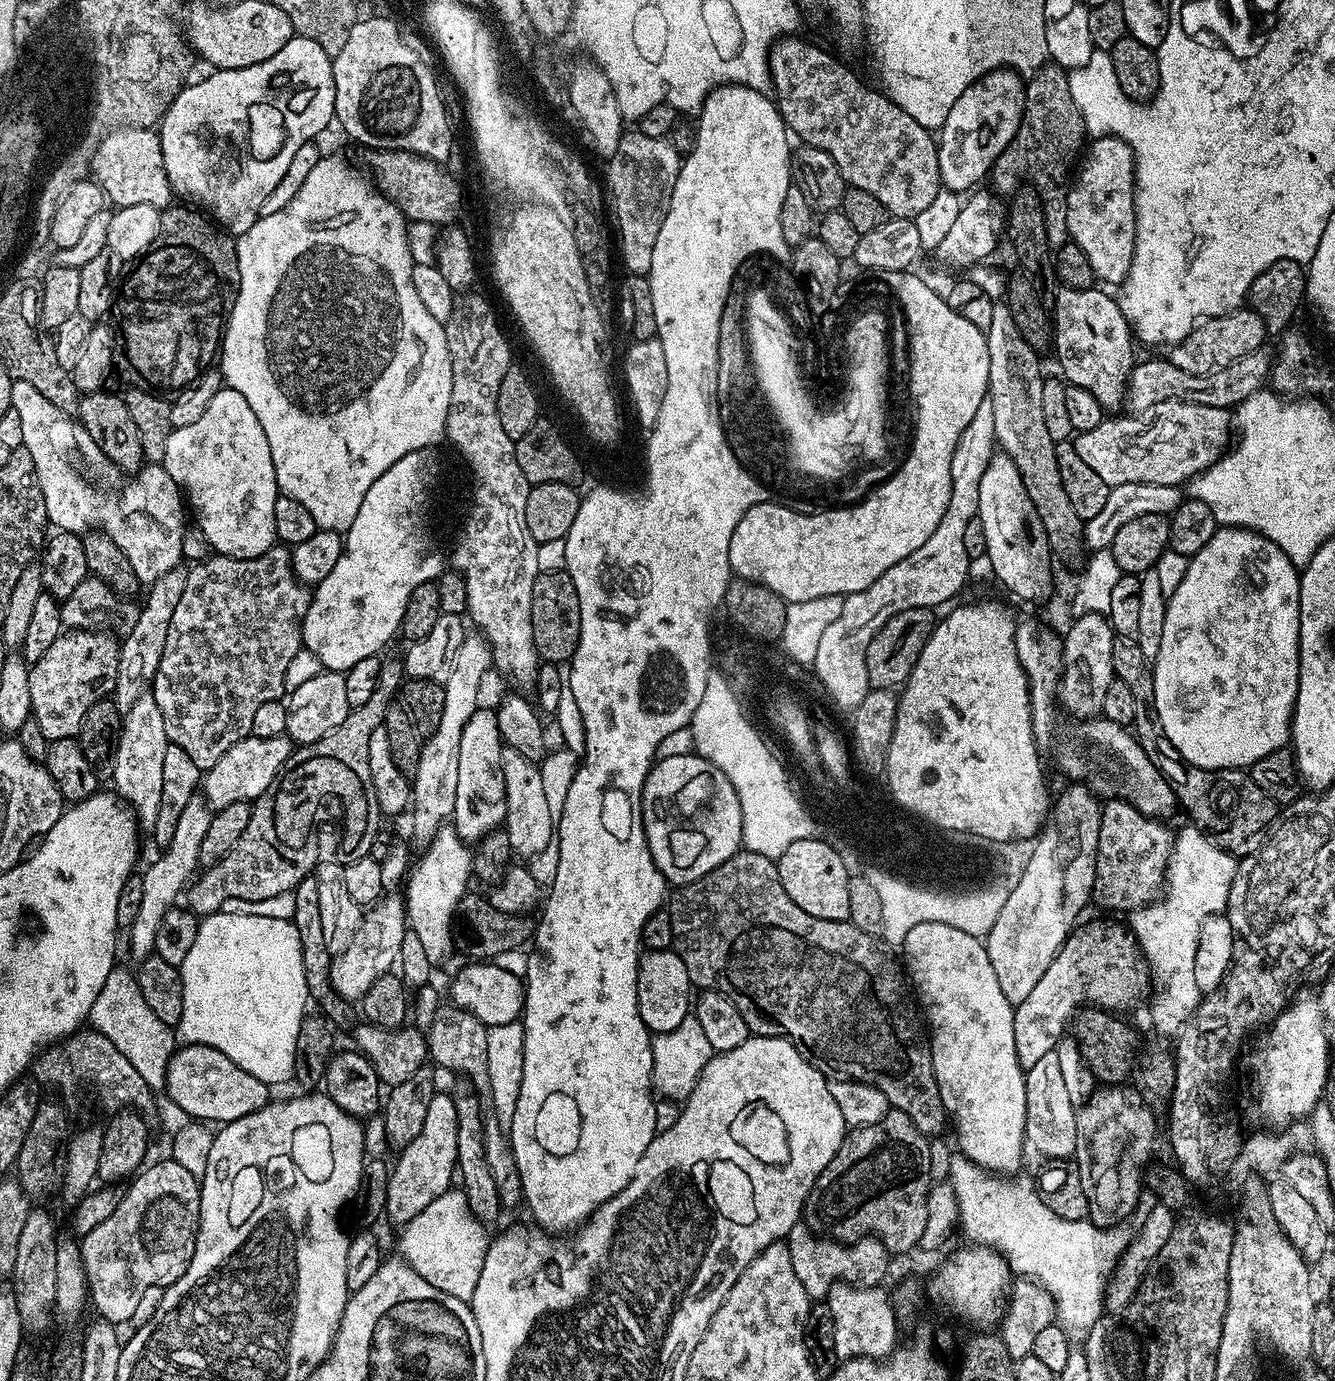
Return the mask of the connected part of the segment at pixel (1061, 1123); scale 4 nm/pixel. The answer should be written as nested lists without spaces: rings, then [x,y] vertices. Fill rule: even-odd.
[[[1055,1050],[1042,1054],[1039,1062],[1026,1069],[1026,1126],[1024,1127],[1024,1143],[1032,1148],[1048,1162],[1066,1160],[1075,1157],[1077,1150],[1076,1132],[1073,1121],[1077,1109],[1072,1103],[1066,1082],[1062,1078],[1062,1069],[1058,1063],[1058,1054]]]

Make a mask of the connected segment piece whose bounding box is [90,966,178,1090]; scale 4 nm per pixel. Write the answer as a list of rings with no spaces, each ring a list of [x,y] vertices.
[[[123,966],[112,969],[110,978],[106,978],[106,986],[102,986],[98,998],[94,998],[96,1005],[96,1019],[91,1027],[101,1032],[126,1058],[130,1058],[134,1070],[146,1078],[146,1086],[153,1090],[163,1089],[167,1078],[168,1060],[178,1047],[178,1036],[169,1025],[162,1022],[162,1018],[154,1015],[154,1010],[146,1006],[146,998],[142,998],[142,990],[136,985],[136,977]]]

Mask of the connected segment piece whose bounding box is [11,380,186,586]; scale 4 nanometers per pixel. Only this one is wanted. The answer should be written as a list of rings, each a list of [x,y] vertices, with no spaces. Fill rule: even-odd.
[[[14,380],[12,409],[22,421],[22,447],[30,450],[30,458],[34,458],[36,481],[42,490],[42,502],[46,506],[48,524],[53,529],[62,532],[87,534],[99,530],[109,536],[126,554],[130,566],[134,570],[137,581],[149,586],[164,574],[179,569],[184,555],[182,554],[182,534],[186,527],[186,504],[182,499],[180,487],[170,478],[163,463],[148,462],[131,478],[126,479],[126,473],[110,458],[98,454],[95,442],[86,434],[86,430],[73,417],[66,415],[54,402],[42,398],[30,382]]]

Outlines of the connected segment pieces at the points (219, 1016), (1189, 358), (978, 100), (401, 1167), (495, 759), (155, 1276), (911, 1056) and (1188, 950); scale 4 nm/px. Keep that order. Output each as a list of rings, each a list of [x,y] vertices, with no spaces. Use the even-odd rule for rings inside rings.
[[[220,911],[215,912],[213,916],[203,917],[200,920],[198,934],[194,938],[194,946],[190,946],[190,954],[186,954],[186,962],[182,962],[179,969],[182,982],[182,1018],[178,1025],[178,1036],[184,1044],[201,1044],[214,1050],[222,1050],[222,1054],[226,1054],[235,1064],[244,1064],[251,1056],[264,1056],[263,1081],[269,1088],[275,1085],[274,1080],[293,1079],[298,1030],[306,1015],[304,1007],[310,1004],[310,993],[306,986],[306,974],[302,970],[302,942],[291,920],[254,917],[247,914],[224,914]]]
[[[1241,306],[1234,312],[1209,316],[1207,320],[1197,324],[1181,344],[1171,349],[1170,359],[1174,366],[1201,376],[1215,368],[1225,368],[1227,364],[1246,354],[1261,351],[1265,347],[1264,336],[1266,337],[1264,319],[1253,312],[1251,307]]]
[[[1011,67],[995,68],[980,80],[975,80],[967,90],[963,91],[962,98],[958,98],[958,102],[954,102],[950,114],[946,114],[946,122],[938,130],[938,139],[936,140],[940,183],[945,189],[957,194],[967,193],[979,185],[976,183],[983,176],[985,179],[991,173],[994,162],[1007,150],[1008,143],[1015,138],[1020,120],[1024,117],[1025,87],[1026,84],[1021,73]]]
[[[437,1091],[427,1107],[426,1118],[423,1119],[421,1133],[404,1148],[399,1149],[400,1156],[391,1165],[389,1174],[388,1193],[384,1211],[396,1226],[403,1226],[410,1222],[434,1198],[449,1191],[454,1184],[456,1172],[456,1151],[458,1150],[458,1116],[454,1110],[454,1102],[449,1093]]]
[[[481,706],[462,730],[462,742],[458,745],[458,790],[454,798],[454,810],[450,820],[458,836],[465,842],[479,842],[484,836],[503,825],[506,818],[506,782],[502,774],[502,750],[505,745],[500,739],[496,713],[491,707]]]
[[[171,1158],[150,1164],[128,1184],[133,1183],[128,1192],[126,1188],[121,1195],[118,1210],[114,1210],[102,1226],[94,1226],[94,1230],[79,1241],[91,1307],[96,1307],[104,1315],[101,1317],[113,1326],[126,1323],[139,1310],[144,1295],[151,1288],[163,1290],[178,1282],[178,1278],[186,1274],[186,1266],[190,1266],[190,1258],[194,1254],[196,1226],[200,1221],[199,1179]]]
[[[747,850],[736,852],[726,862],[722,862],[722,866],[710,870],[710,874],[689,884],[679,885],[673,892],[676,893],[673,896],[671,893],[666,904],[666,911],[672,923],[672,948],[682,958],[682,963],[686,965],[686,974],[690,974],[690,982],[697,989],[720,992],[726,998],[730,998],[730,1002],[738,1006],[738,1014],[746,1018],[749,1033],[758,1036],[780,1036],[784,1040],[789,1040],[794,1050],[798,1050],[798,1054],[802,1054],[802,1058],[806,1058],[806,1062],[813,1064],[819,1072],[824,1073],[825,1077],[837,1080],[857,1080],[882,1090],[882,1094],[886,1094],[889,1105],[895,1111],[909,1116],[916,1129],[925,1138],[936,1138],[943,1133],[940,1131],[943,1130],[944,1124],[946,1128],[946,1113],[942,1098],[938,1094],[938,1082],[934,1078],[932,1050],[921,1021],[920,1024],[916,1021],[917,1009],[914,1004],[914,1009],[912,1009],[912,1004],[908,1001],[910,988],[906,983],[905,973],[902,971],[901,961],[897,957],[895,960],[888,953],[887,946],[883,944],[885,941],[881,937],[871,936],[858,930],[858,926],[854,926],[849,919],[830,922],[826,918],[814,918],[814,914],[806,914],[806,910],[798,907],[790,899],[790,894],[782,890],[776,861],[757,852]]]
[[[1195,826],[1187,827],[1177,831],[1172,841],[1162,895],[1155,902],[1137,908],[1130,916],[1130,931],[1136,936],[1154,985],[1150,996],[1152,1028],[1158,1035],[1169,1038],[1180,1035],[1201,1002],[1202,994],[1194,982],[1198,930],[1206,918],[1227,913],[1230,886],[1238,863],[1237,857],[1219,848],[1211,836]]]

